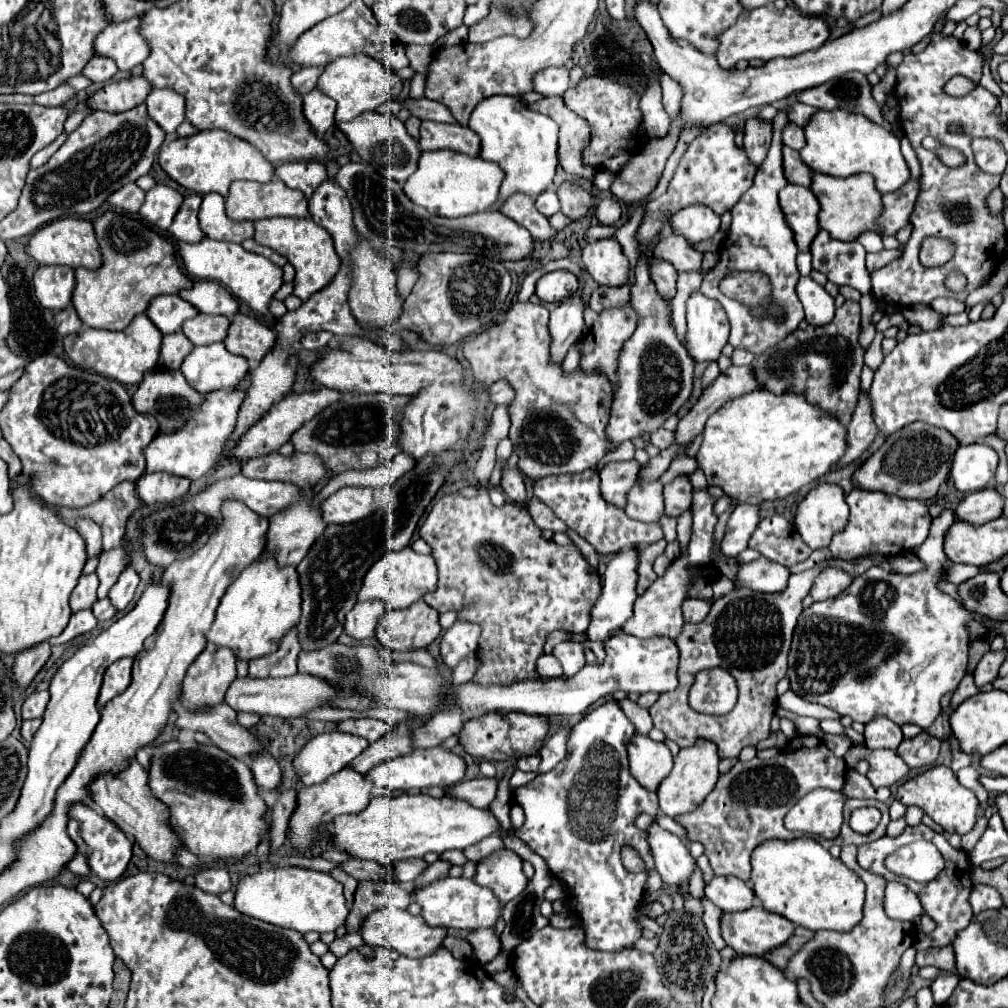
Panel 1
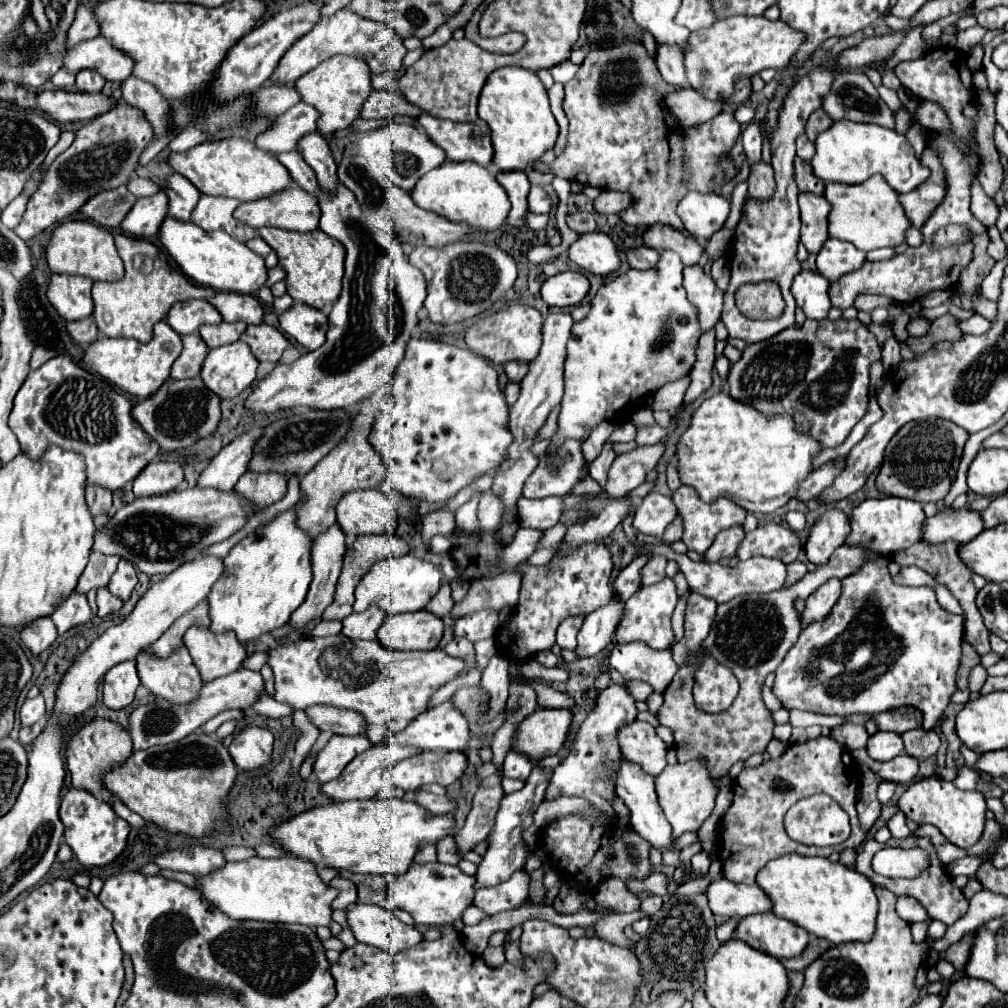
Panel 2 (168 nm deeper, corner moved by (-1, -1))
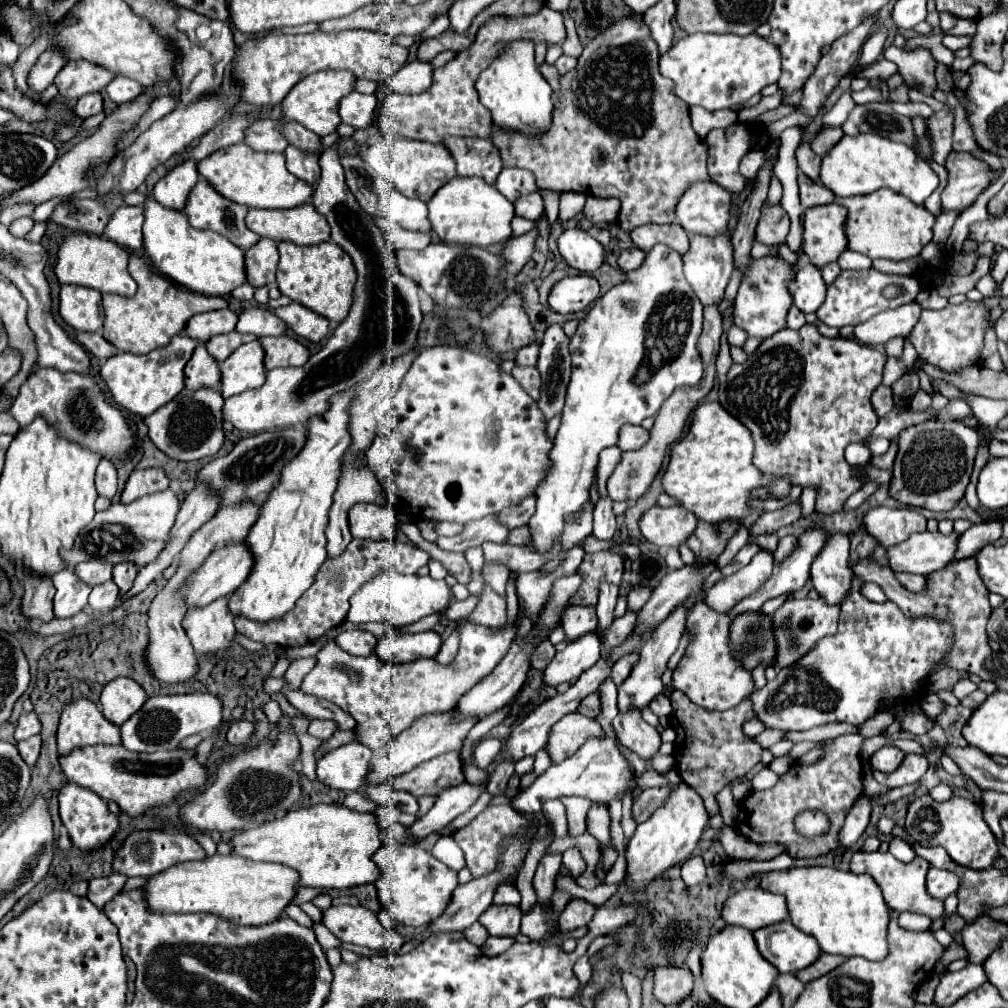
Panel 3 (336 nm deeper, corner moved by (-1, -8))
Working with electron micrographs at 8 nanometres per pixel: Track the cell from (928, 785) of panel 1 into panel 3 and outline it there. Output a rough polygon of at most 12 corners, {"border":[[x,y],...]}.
{"border":[[915,798],[905,830],[985,870],[999,858],[983,810],[967,798]]}

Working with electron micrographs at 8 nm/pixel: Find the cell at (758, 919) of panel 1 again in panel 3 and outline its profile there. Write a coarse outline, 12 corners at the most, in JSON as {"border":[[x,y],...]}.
{"border":[[789,920],[753,932],[779,974],[817,960],[813,936]]}

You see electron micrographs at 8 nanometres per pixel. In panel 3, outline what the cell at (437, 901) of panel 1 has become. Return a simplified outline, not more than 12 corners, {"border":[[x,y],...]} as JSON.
{"border":[[387,842],[371,858],[383,908],[427,926],[457,872],[417,846]]}

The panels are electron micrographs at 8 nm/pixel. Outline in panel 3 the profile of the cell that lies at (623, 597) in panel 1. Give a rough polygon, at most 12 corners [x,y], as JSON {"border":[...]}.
{"border":[[595,634],[553,656],[545,686],[573,682],[601,656]]}

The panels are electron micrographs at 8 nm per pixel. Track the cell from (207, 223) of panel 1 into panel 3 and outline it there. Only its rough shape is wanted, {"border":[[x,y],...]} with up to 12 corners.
{"border":[[205,178],[193,186],[191,226],[219,232],[241,250],[259,236],[241,204],[225,200]]}

